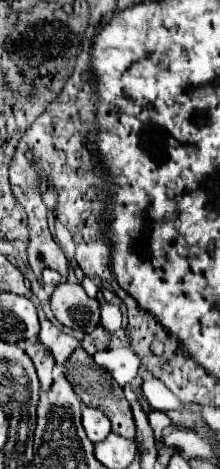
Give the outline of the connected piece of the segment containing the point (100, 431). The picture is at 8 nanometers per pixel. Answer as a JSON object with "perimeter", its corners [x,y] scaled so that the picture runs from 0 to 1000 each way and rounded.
{"perimeter":[[[377,868],[377,910],[423,949],[459,945],[505,923],[505,902],[468,881],[450,881],[450,872]]]}

